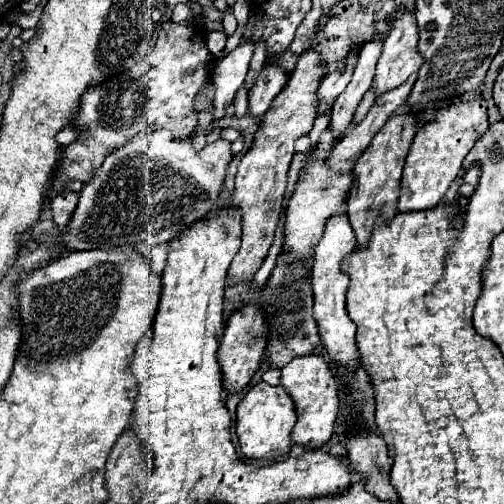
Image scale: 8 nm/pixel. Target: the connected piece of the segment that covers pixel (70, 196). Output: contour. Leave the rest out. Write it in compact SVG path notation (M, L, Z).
M61 192L57 194L53 200L51 200L51 214L53 214L53 222L59 226L59 228L65 228L71 214L73 214L73 208L77 206L77 198L79 194L77 192Z

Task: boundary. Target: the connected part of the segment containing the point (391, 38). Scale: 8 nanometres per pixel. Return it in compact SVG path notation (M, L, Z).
M399 10L395 20L391 22L391 30L387 34L387 40L383 44L383 54L379 58L377 64L377 76L373 80L373 88L377 90L377 96L401 86L411 74L419 72L421 64L423 64L423 56L419 54L419 26L415 20L415 10Z

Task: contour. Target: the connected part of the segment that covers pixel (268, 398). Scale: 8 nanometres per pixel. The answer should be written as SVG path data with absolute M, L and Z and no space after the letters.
M267 382L255 384L237 406L237 436L239 448L245 458L253 460L279 460L285 458L295 446L291 430L297 422L297 412L291 396L281 386L269 386Z

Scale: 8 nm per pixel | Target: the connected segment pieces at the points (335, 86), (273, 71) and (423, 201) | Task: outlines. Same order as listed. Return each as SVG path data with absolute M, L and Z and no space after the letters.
M357 46L351 48L351 54L349 54L349 62L343 70L335 70L331 74L325 76L321 88L319 88L319 98L321 98L321 106L319 106L319 114L323 114L327 110L327 106L347 88L347 84L351 82L351 76L353 76L353 68L357 64L357 56L359 56L359 50Z
M265 64L261 74L253 80L253 86L249 88L249 112L253 116L263 116L273 98L283 90L287 84L289 74L277 66L277 64Z
M477 96L473 100L463 100L459 104L451 104L449 108L437 112L431 124L425 124L413 138L403 180L401 180L401 196L399 196L399 210L413 210L413 208L435 208L443 194L449 190L457 172L461 168L463 158L469 154L473 144L485 134L489 128L487 122L487 102Z

